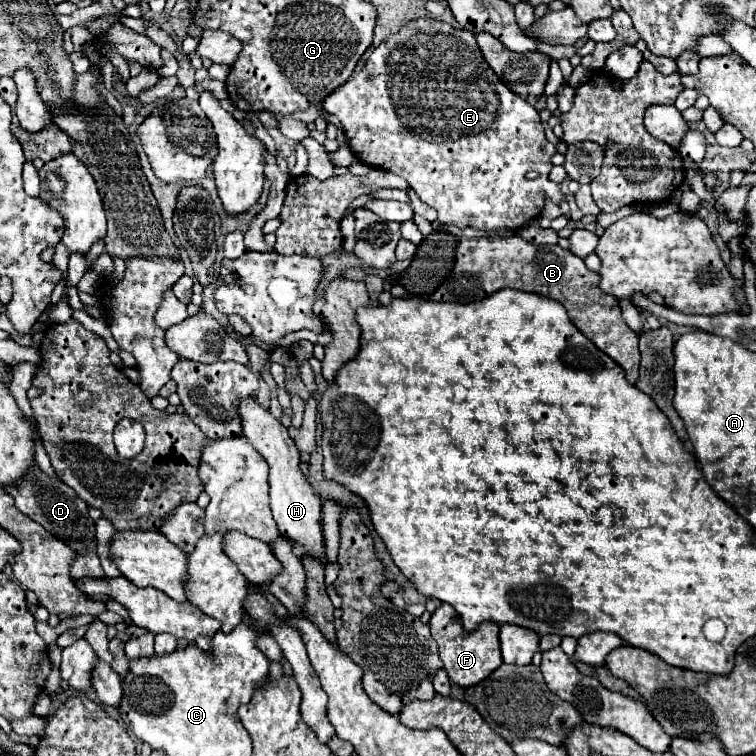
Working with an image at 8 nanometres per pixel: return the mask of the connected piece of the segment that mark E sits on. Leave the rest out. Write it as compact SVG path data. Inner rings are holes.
M418 17L414 21L408 21L400 31L396 31L392 37L386 37L366 59L362 71L354 77L350 77L342 87L338 87L334 93L330 93L324 101L324 111L334 113L344 129L344 135L348 139L350 151L372 167L382 167L386 171L392 171L408 181L408 185L416 191L416 195L434 207L438 211L438 221L444 225L454 225L458 229L466 229L468 225L480 231L518 231L522 225L538 219L538 215L544 211L544 197L550 197L556 205L566 201L566 195L560 191L560 185L550 181L548 173L552 169L552 155L556 153L556 145L552 145L544 137L544 127L540 121L538 111L528 105L522 97L512 93L492 71L492 67L486 63L478 43L476 35L468 29L456 29L444 21L432 19L432 17Z

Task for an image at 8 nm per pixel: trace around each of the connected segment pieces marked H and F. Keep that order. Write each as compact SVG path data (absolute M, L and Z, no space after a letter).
M246 399L238 407L242 417L242 433L254 445L254 449L268 461L270 465L270 505L274 521L282 535L286 535L292 543L298 543L306 555L326 561L324 549L324 533L322 533L322 501L306 481L300 471L300 457L294 439L288 435L288 429L272 417L256 399Z
M442 603L430 619L430 631L434 641L438 643L440 649L440 657L444 661L444 669L450 677L452 683L460 685L460 687L472 687L478 685L482 679L486 679L494 669L498 669L502 665L502 653L500 653L500 641L498 641L498 623L482 623L474 633L464 631L458 613L452 605Z

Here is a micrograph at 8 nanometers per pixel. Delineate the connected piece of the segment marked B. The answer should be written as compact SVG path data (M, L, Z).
M520 235L462 239L456 247L456 263L444 283L428 297L432 301L472 303L500 289L520 289L560 301L572 323L624 371L630 383L638 379L638 335L624 323L618 299L600 291L600 275L590 271L584 261L558 245L532 245Z

